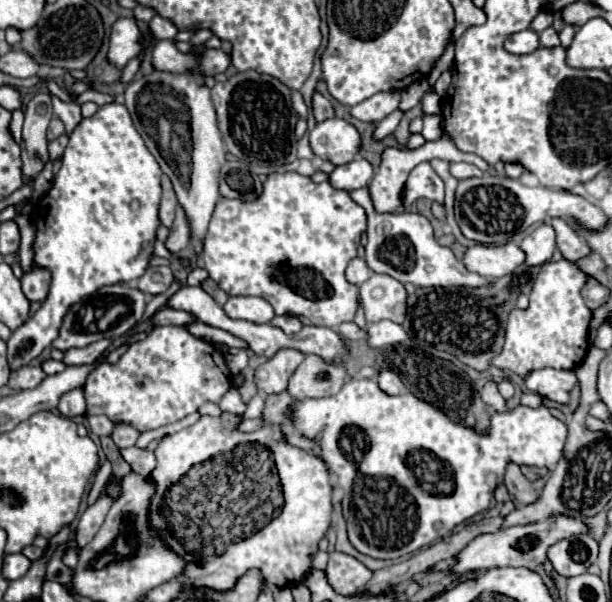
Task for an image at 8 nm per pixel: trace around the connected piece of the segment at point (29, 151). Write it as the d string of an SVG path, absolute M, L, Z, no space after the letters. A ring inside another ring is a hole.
M35 93L31 101L23 109L23 141L21 141L21 159L23 159L23 179L35 179L43 165L49 161L45 131L49 121L53 119L51 97L49 93Z

